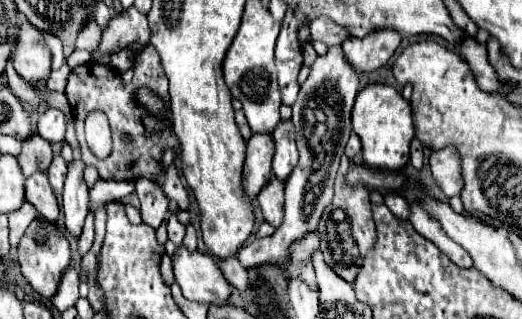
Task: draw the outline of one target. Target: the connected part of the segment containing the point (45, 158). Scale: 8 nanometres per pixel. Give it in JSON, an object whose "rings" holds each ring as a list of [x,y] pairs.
{"rings":[[[35,133],[23,141],[23,149],[17,155],[17,161],[19,161],[21,173],[29,177],[35,171],[45,171],[51,163],[51,157],[53,157],[51,145],[45,139],[41,139],[41,135]]]}

